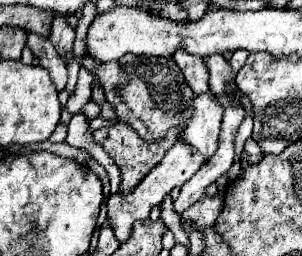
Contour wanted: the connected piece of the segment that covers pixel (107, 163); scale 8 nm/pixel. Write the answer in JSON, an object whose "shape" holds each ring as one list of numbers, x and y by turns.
{"shape":[[82,112,72,116,72,120,68,124,66,142,70,146,84,148,98,164,102,164,106,168,106,174,110,178,110,194,116,194,118,184,120,184,120,170,116,168,114,160,104,152,104,148,92,140,92,132,88,132,88,120,86,120,86,116]]}

